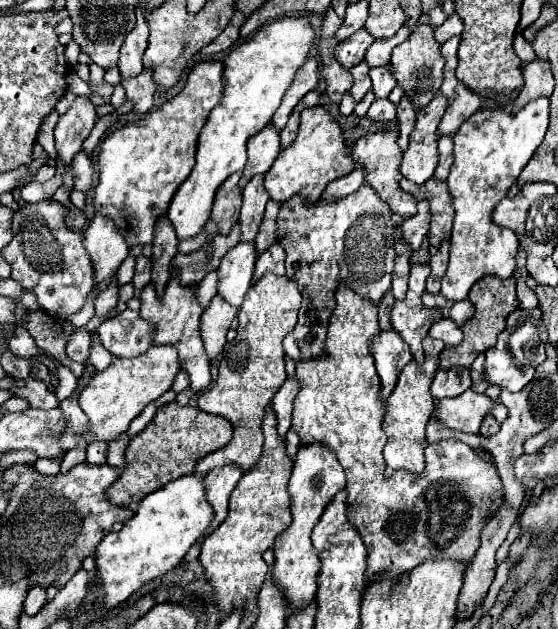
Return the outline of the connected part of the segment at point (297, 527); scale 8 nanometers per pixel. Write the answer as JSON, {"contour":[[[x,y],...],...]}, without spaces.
{"contour":[[[304,445],[300,447],[296,459],[294,459],[294,471],[288,483],[288,493],[290,493],[290,513],[292,513],[292,523],[290,527],[286,527],[286,531],[282,531],[276,537],[274,543],[274,569],[270,573],[270,579],[274,585],[280,587],[288,607],[296,613],[302,611],[304,607],[308,607],[314,601],[316,595],[316,575],[320,571],[320,559],[312,547],[310,541],[310,533],[314,529],[314,525],[318,523],[320,515],[324,513],[326,505],[336,497],[338,491],[342,491],[346,485],[346,475],[344,469],[340,467],[336,455],[318,445]]]}

